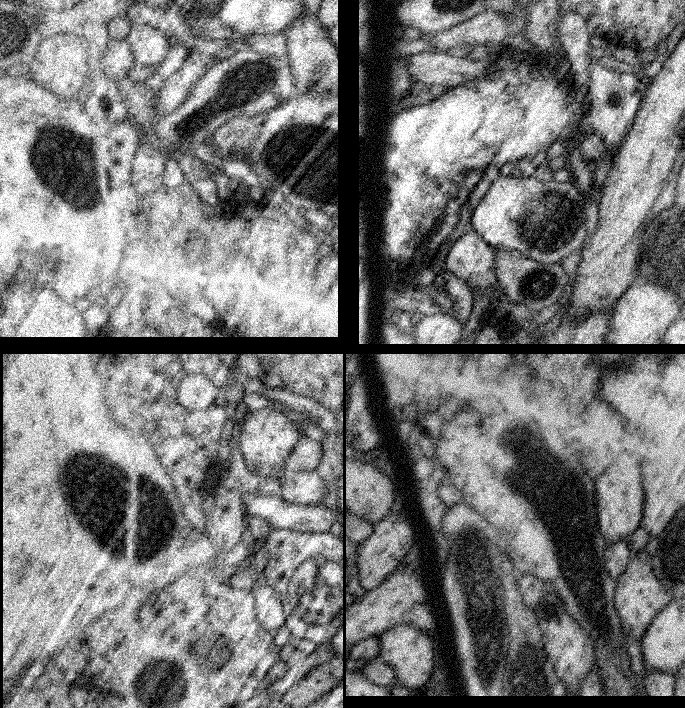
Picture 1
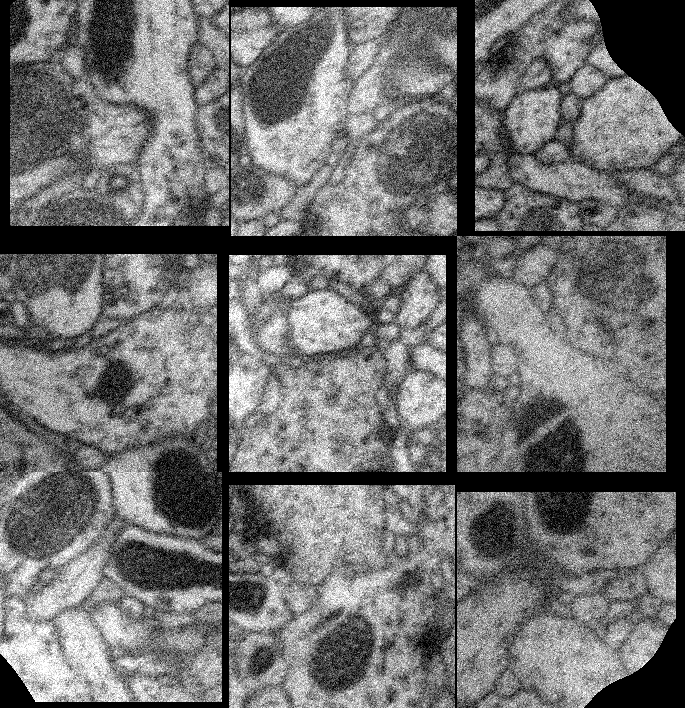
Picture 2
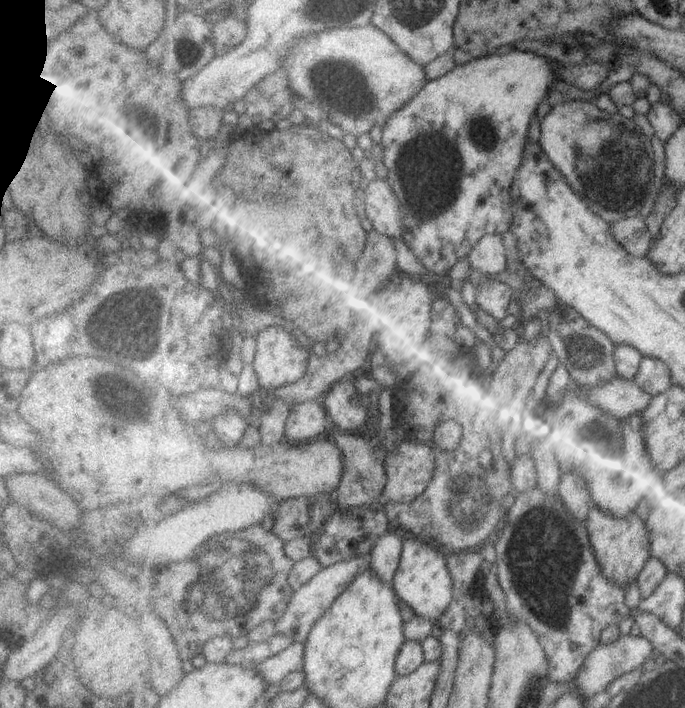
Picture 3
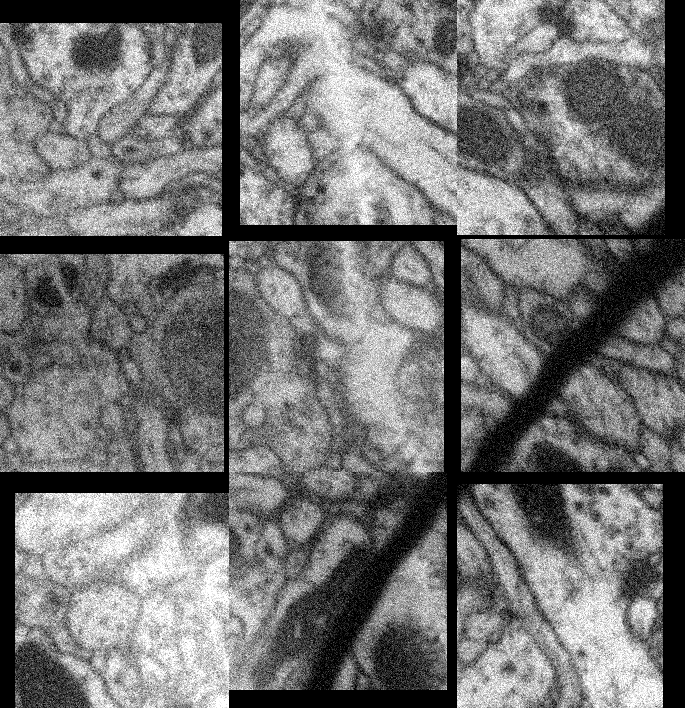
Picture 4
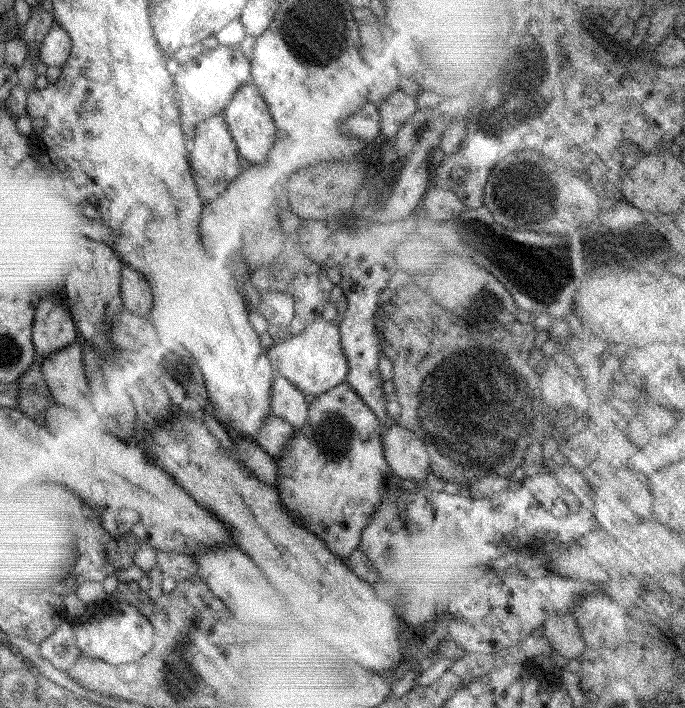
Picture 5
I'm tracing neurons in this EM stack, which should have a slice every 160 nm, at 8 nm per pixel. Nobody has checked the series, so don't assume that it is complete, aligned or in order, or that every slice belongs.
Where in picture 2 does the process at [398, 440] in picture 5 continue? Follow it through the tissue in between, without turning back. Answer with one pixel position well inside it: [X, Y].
[241, 387]

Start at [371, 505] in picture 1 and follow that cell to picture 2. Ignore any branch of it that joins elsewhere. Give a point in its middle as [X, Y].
[419, 293]

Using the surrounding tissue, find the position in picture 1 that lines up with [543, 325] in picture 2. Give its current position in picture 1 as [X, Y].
[219, 567]

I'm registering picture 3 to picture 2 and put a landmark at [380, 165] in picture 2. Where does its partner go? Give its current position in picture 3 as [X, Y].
[484, 469]

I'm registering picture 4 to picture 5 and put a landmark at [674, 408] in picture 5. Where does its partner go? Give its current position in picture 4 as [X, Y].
[22, 400]

